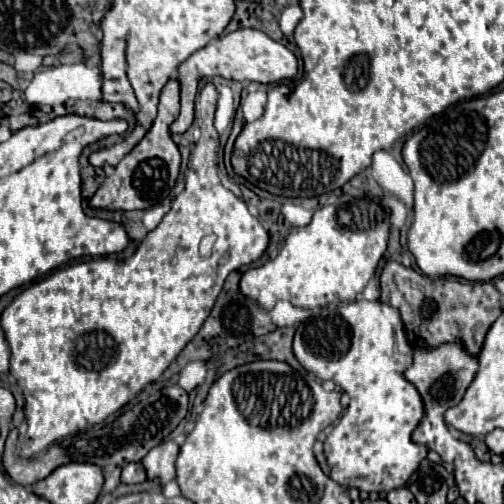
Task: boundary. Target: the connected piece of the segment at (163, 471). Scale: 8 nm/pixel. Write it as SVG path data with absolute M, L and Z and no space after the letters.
M173 440L161 442L159 446L155 446L145 458L143 458L143 466L147 472L147 478L151 480L159 480L159 484L167 484L171 480L175 480L175 460L179 454L179 446Z

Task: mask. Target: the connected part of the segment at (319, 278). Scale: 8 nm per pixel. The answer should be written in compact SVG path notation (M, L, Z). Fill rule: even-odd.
M343 194L333 204L319 208L305 228L293 228L277 258L247 270L239 282L241 294L265 310L273 310L279 300L301 308L354 301L375 276L377 264L387 250L389 226L389 212L379 198Z

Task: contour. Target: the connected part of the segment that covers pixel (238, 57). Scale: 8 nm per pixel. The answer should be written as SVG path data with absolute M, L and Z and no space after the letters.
M239 28L235 32L223 34L215 38L205 48L199 48L193 52L179 68L177 68L177 80L181 86L181 114L171 124L171 132L183 134L191 122L193 122L193 102L197 94L199 80L205 76L223 76L227 80L251 80L251 82L283 82L297 74L297 58L289 48L285 48L281 42L275 42L265 32L255 28Z

